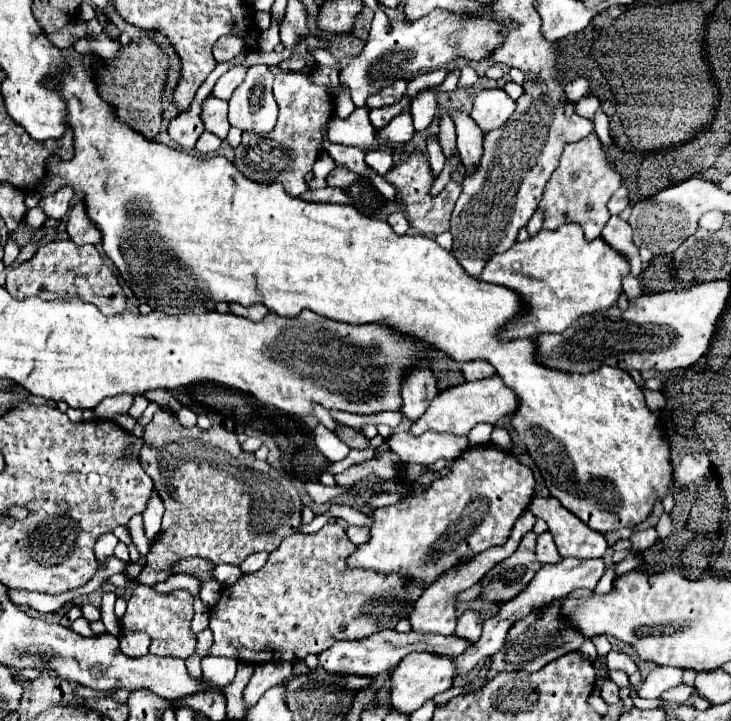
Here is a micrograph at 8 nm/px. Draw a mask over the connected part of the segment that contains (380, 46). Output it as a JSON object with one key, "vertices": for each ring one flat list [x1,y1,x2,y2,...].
{"vertices":[[379,9,371,23,369,39,361,51,341,73,339,79,351,89,351,99,355,105,365,105,367,95,391,85,397,79,407,79,423,69,437,69,455,57,465,57,473,61,483,61,489,53,503,41,505,27,497,25,489,13,483,17,453,15,449,11,431,11,427,17,407,23,389,21]]}

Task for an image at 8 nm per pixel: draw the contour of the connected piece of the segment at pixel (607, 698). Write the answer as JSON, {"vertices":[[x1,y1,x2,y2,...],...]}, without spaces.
{"vertices":[[609,677,605,679,605,683,603,683,603,687,601,687,601,697,603,697,603,701,609,703,609,705,615,705,615,703,621,701,621,699,619,699,619,687,617,687]]}

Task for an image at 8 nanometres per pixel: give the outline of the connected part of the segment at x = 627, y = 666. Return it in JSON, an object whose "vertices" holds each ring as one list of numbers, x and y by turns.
{"vertices":[[611,651,611,653,607,655,607,667,609,667,609,669,621,669,621,671,631,673,631,671,633,671,633,659,631,659,627,653]]}

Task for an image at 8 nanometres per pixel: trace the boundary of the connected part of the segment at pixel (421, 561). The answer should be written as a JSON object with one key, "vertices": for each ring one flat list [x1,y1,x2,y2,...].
{"vertices":[[495,445,465,451,447,475,437,479,423,495,405,503,379,507,371,513,371,539,347,557,349,567,373,569,383,575,399,573,401,579,415,579,427,589,451,567,473,559,481,551,503,545,515,519,531,503,535,489,533,471]]}

